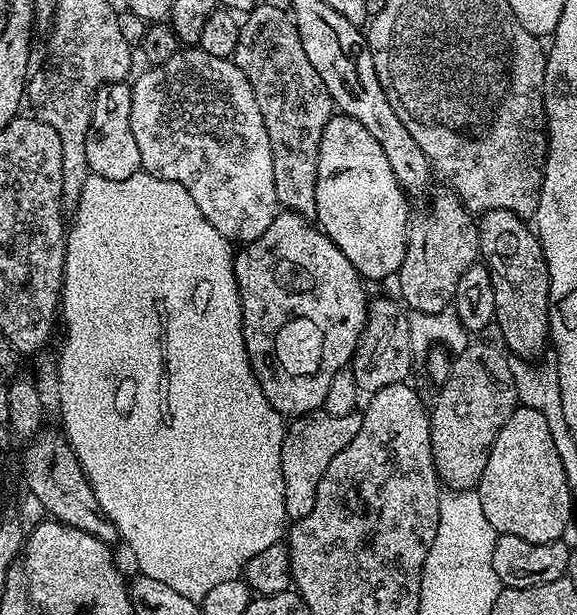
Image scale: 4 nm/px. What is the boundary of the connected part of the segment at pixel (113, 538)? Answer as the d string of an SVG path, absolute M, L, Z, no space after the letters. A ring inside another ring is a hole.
M40 430L24 446L28 446L23 451L23 479L27 482L26 490L41 501L44 512L54 522L64 523L73 529L81 529L108 545L118 544L119 530L101 509L87 474L83 471L81 461L68 443L67 436L58 430L55 430L56 432L47 430Z

